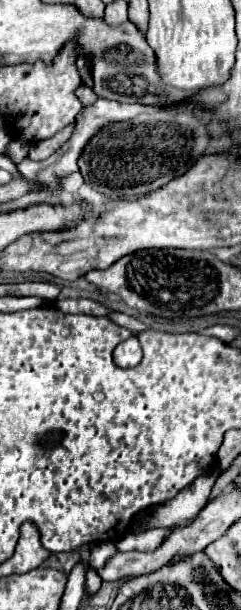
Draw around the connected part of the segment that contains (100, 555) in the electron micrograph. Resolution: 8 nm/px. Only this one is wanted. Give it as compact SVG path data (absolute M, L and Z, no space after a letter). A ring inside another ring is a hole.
M96 543L90 551L90 567L102 567L112 555L116 555L116 547L112 543Z

